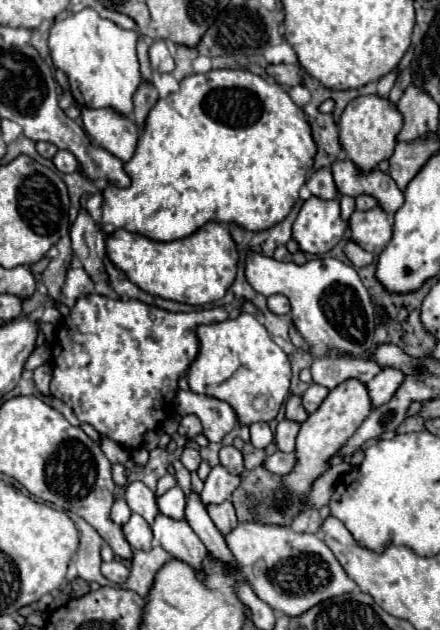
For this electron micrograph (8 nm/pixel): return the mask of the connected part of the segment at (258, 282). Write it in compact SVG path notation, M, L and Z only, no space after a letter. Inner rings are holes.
M247 250L247 260L245 260L245 276L247 282L251 284L253 290L257 290L263 296L273 296L273 294L283 294L289 298L291 308L293 308L293 322L305 342L311 346L309 352L313 356L325 356L331 350L339 354L361 354L367 352L375 346L375 312L373 304L369 298L367 288L361 284L357 272L343 264L337 258L313 258L305 262L303 266L295 262L279 262L275 258L269 258L257 250Z

